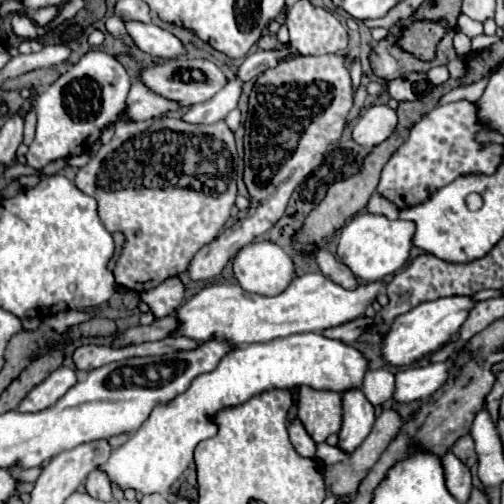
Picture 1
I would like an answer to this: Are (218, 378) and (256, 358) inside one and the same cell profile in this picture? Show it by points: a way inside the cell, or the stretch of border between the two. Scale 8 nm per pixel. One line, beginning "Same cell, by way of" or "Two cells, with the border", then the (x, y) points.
Same cell, by way of (236, 372)

